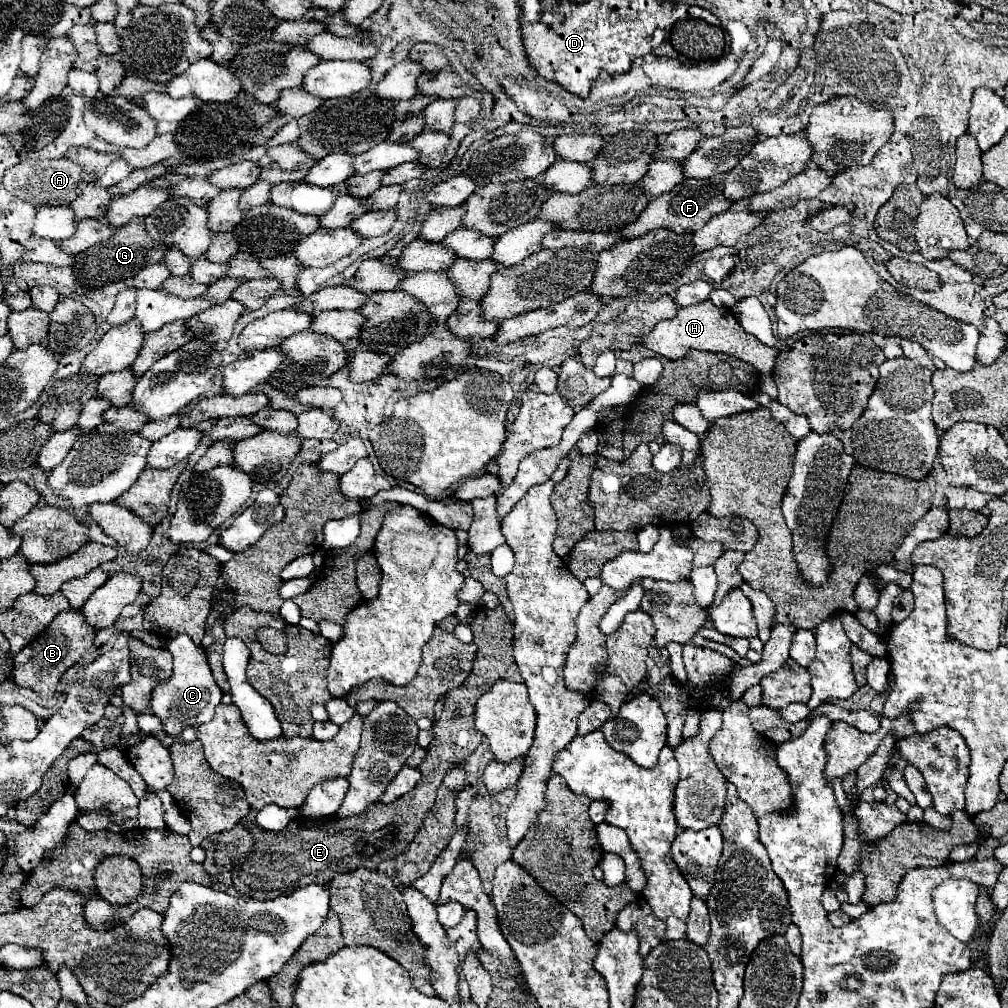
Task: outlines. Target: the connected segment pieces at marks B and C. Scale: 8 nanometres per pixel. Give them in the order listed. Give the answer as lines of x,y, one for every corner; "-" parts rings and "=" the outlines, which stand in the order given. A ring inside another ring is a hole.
72,608
60,612
38,638
34,638
26,648
22,648
16,654
16,658
14,658
14,682
34,690
36,694
40,694
46,700
52,698
56,692
56,684
58,684
60,676
70,666
74,666
76,660
80,660
80,656
86,648
92,646
94,636
96,636
96,630
92,630
84,622
82,612
72,610
=
186,634
172,638
166,646
172,654
172,676
166,682
160,682
152,690
150,708
152,714
160,718
164,732
168,736
178,736
188,726
198,726
212,718
214,708
222,700
222,692
210,674
210,666
206,662
206,654
200,646
196,646

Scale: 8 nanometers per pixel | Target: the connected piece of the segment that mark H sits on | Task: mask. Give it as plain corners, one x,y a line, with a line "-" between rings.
710,300
688,306
688,308
680,308
678,314
672,320
662,320
658,322
652,332
642,340
642,344
646,348
650,348
652,352
670,358
670,360
678,360
684,358
690,350
702,350
702,352
726,352
734,358
740,358
746,364
752,364
760,374
772,374
778,350
764,346
762,342
758,342
756,338
752,338
750,334
746,334
742,330
742,326
738,326
734,314
728,308
716,308

